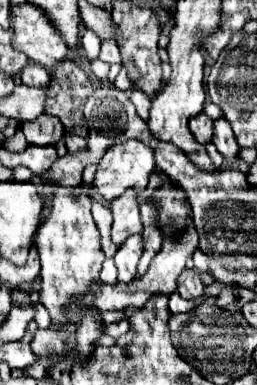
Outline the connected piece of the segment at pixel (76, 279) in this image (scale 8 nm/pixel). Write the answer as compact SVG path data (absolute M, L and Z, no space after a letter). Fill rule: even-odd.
M58 184L56 186L56 194L52 196L52 206L50 206L50 212L46 216L46 220L38 226L38 232L34 236L34 242L36 242L36 250L40 254L40 264L42 264L42 282L40 282L40 302L48 308L50 316L52 316L52 322L66 322L62 310L64 306L70 302L72 296L84 296L84 302L86 304L92 304L92 294L90 294L90 284L92 282L98 282L98 274L100 274L100 268L102 268L102 262L104 262L104 252L100 248L100 232L94 224L94 218L92 218L92 200L84 194L84 186L62 186ZM80 190L80 194L76 196L74 192Z

